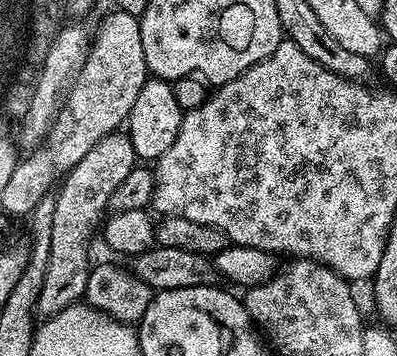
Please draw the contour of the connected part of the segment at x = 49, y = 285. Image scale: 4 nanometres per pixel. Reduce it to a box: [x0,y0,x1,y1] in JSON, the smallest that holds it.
[37,132,136,316]

